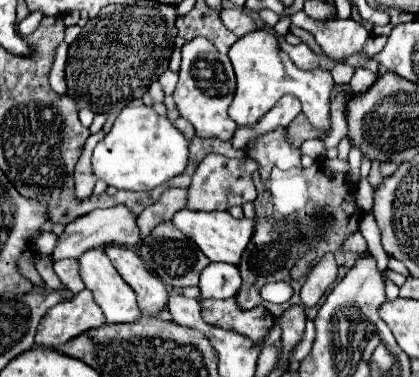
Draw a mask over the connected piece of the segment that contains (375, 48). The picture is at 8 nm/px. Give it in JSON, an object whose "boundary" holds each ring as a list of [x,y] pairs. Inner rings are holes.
{"boundary":[[[370,36],[370,40],[366,42],[362,54],[366,54],[366,56],[374,56],[374,54],[378,54],[378,52],[384,48],[386,40],[388,40],[386,36]]]}

